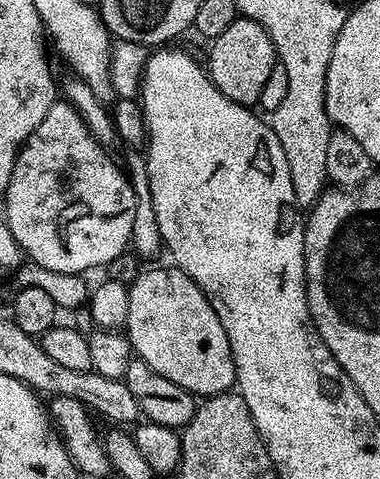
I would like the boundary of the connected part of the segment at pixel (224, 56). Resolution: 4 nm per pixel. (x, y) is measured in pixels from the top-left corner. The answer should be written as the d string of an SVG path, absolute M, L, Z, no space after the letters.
M240 16L225 28L225 32L221 32L221 36L214 38L210 46L211 51L205 57L205 69L213 84L229 96L229 100L248 108L254 107L261 96L261 88L265 88L265 80L269 80L269 72L273 72L277 65L273 40L269 40L265 28L252 18Z

